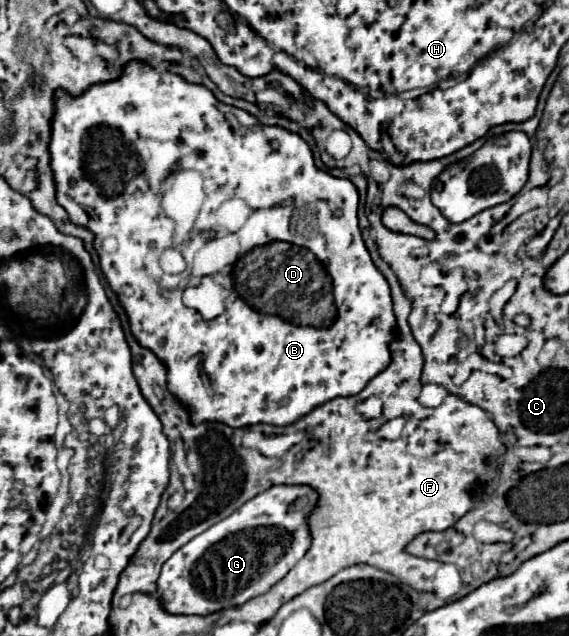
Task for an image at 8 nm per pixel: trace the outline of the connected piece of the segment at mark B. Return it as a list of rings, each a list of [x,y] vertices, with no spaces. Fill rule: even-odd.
[[[130,62],[128,66],[124,66],[124,74],[116,80],[116,82],[104,82],[104,84],[100,84],[100,86],[90,86],[82,96],[76,96],[76,98],[72,98],[68,92],[64,92],[64,90],[56,90],[56,118],[52,120],[52,144],[50,144],[50,152],[52,152],[52,162],[50,162],[50,166],[52,166],[52,170],[54,170],[54,180],[56,180],[56,198],[58,198],[58,202],[66,208],[66,212],[68,212],[68,216],[70,216],[70,220],[72,222],[76,222],[78,226],[86,226],[86,228],[90,228],[94,234],[96,234],[96,252],[98,252],[98,256],[100,256],[100,268],[102,268],[102,272],[104,272],[104,276],[106,276],[106,280],[108,280],[108,284],[110,284],[110,288],[118,294],[118,298],[120,298],[120,302],[122,302],[122,306],[126,308],[126,312],[128,312],[128,318],[130,318],[130,328],[132,328],[132,334],[134,334],[134,338],[144,346],[144,348],[150,348],[160,360],[164,360],[166,362],[166,368],[168,368],[168,388],[170,388],[170,392],[176,396],[176,398],[180,398],[188,408],[190,408],[190,418],[192,418],[192,422],[206,422],[206,420],[216,420],[216,422],[224,422],[224,424],[228,424],[228,426],[232,426],[232,428],[246,428],[246,426],[252,426],[252,424],[258,424],[258,422],[266,422],[266,424],[274,424],[274,426],[286,426],[286,424],[292,424],[292,422],[296,422],[298,418],[302,418],[302,416],[306,416],[312,408],[316,408],[316,406],[320,406],[320,404],[324,404],[324,402],[328,402],[328,400],[332,400],[332,398],[338,398],[338,396],[354,396],[354,394],[358,394],[360,390],[364,390],[364,386],[376,376],[376,374],[380,374],[382,370],[386,370],[386,366],[392,362],[392,352],[390,352],[390,342],[394,342],[394,340],[398,340],[398,330],[396,330],[396,316],[394,316],[394,310],[392,310],[392,296],[390,296],[390,286],[388,286],[388,282],[386,282],[386,278],[380,274],[380,270],[374,266],[374,262],[372,262],[372,258],[370,258],[370,252],[368,252],[368,248],[366,248],[366,244],[364,244],[364,240],[362,240],[362,234],[360,234],[360,228],[358,228],[358,190],[356,190],[356,186],[350,182],[350,180],[346,180],[346,178],[334,178],[334,176],[330,176],[328,172],[324,172],[324,170],[318,170],[316,168],[316,164],[314,164],[314,158],[312,158],[312,152],[310,152],[310,148],[308,148],[308,144],[298,136],[298,134],[292,134],[292,132],[288,132],[288,130],[284,130],[284,128],[278,128],[278,126],[264,126],[264,124],[260,124],[252,114],[248,114],[246,110],[240,110],[240,108],[234,108],[234,106],[228,106],[228,104],[222,104],[222,102],[218,102],[216,98],[214,98],[214,94],[208,90],[208,88],[204,88],[204,86],[200,86],[200,84],[190,84],[190,82],[186,82],[184,78],[180,78],[178,74],[172,74],[172,72],[156,72],[154,68],[150,68],[150,66],[144,66],[144,62]],[[232,196],[238,196],[238,198],[244,198],[246,202],[248,202],[248,206],[250,206],[250,210],[252,210],[252,214],[250,214],[250,218],[248,218],[248,222],[238,230],[238,238],[240,238],[240,246],[242,246],[242,254],[240,254],[240,258],[244,256],[244,252],[248,252],[248,250],[252,250],[254,246],[262,246],[262,244],[268,244],[268,242],[274,242],[274,240],[284,240],[284,242],[290,242],[290,244],[296,244],[296,246],[304,246],[304,248],[308,248],[308,250],[312,250],[314,254],[316,254],[316,258],[320,260],[320,264],[328,270],[328,274],[332,276],[332,284],[334,284],[334,298],[336,298],[336,306],[338,306],[338,320],[336,320],[336,324],[334,326],[330,326],[330,328],[326,328],[326,330],[320,330],[320,328],[304,328],[304,326],[290,326],[288,322],[284,322],[282,318],[278,318],[278,316],[268,316],[268,314],[260,314],[260,312],[256,312],[256,310],[252,310],[250,306],[246,306],[234,292],[226,298],[226,304],[224,304],[224,314],[220,314],[220,316],[216,316],[214,320],[204,320],[202,316],[200,316],[200,312],[196,312],[194,308],[186,308],[184,306],[184,302],[182,302],[182,292],[186,290],[186,288],[190,288],[190,286],[198,286],[200,284],[200,280],[202,280],[202,276],[190,276],[190,278],[178,278],[178,276],[170,276],[170,274],[164,274],[162,272],[162,268],[160,268],[160,257],[164,250],[169,249],[170,247],[174,247],[176,244],[186,244],[189,236],[192,235],[194,238],[198,238],[198,234],[202,234],[202,232],[216,232],[218,228],[216,228],[216,224],[214,224],[214,210],[216,210],[216,206],[220,204],[220,202],[224,202],[224,200],[228,200],[228,198],[232,198]],[[86,208],[94,208],[94,212],[98,214],[98,216],[94,216],[94,214],[88,214],[88,210]],[[170,230],[172,230],[172,236],[168,236],[168,238],[172,238],[170,242],[174,244],[174,246],[170,246],[168,244],[168,238],[166,238],[166,234],[170,234]],[[106,238],[112,238],[112,252],[108,252],[106,250],[106,246],[104,246],[104,240]]]

